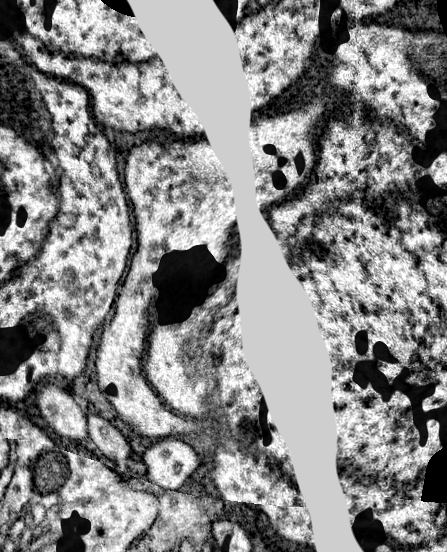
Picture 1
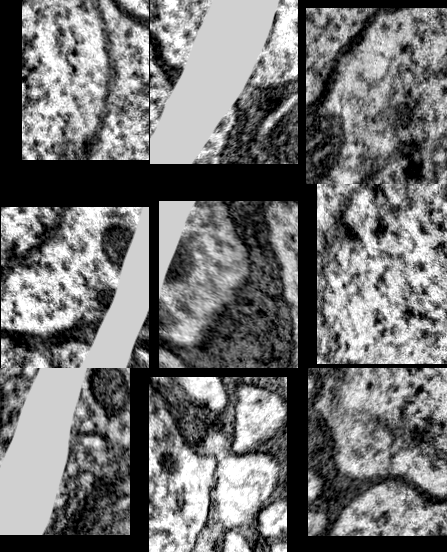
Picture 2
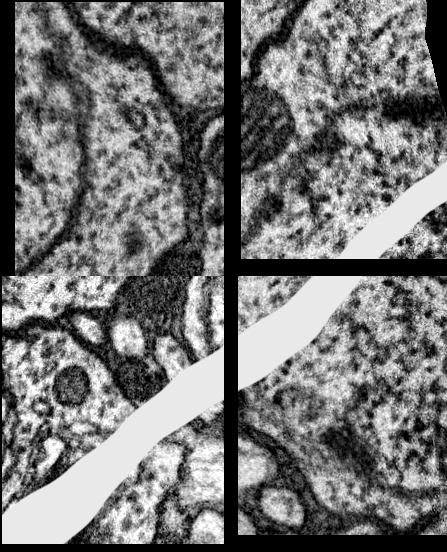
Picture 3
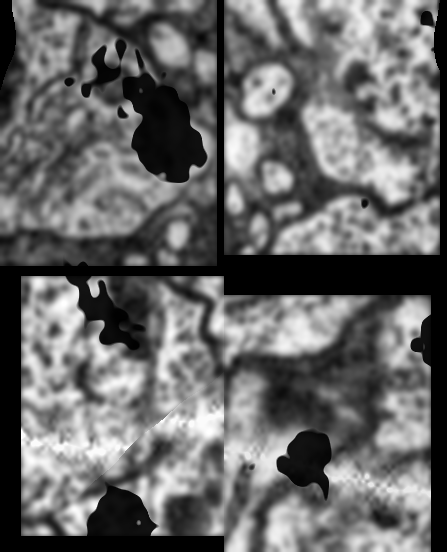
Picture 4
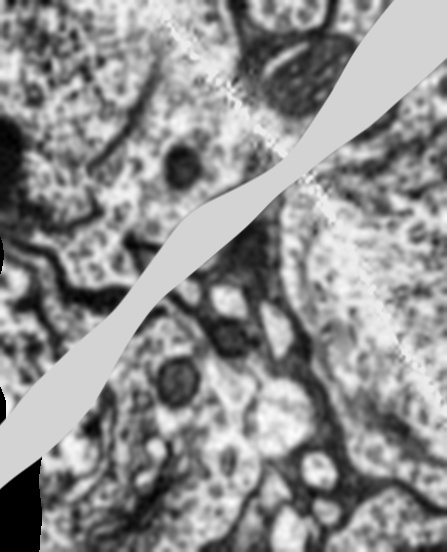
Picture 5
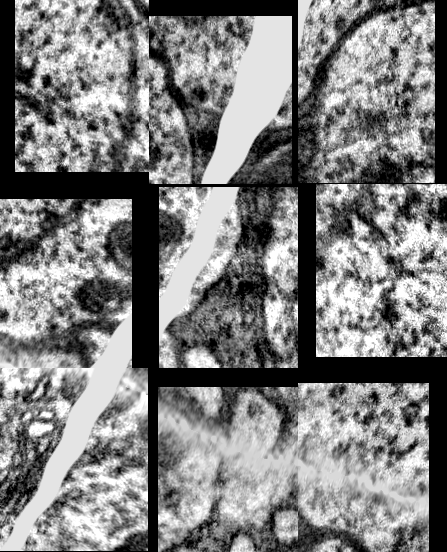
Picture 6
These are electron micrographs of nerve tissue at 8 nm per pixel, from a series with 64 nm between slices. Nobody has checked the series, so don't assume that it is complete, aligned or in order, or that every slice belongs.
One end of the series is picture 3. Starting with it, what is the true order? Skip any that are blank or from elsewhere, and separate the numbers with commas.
3, 5, 2, 6, 4, 1

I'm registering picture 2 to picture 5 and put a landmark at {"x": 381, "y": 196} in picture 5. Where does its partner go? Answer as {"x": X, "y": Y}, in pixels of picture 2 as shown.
{"x": 368, "y": 221}

